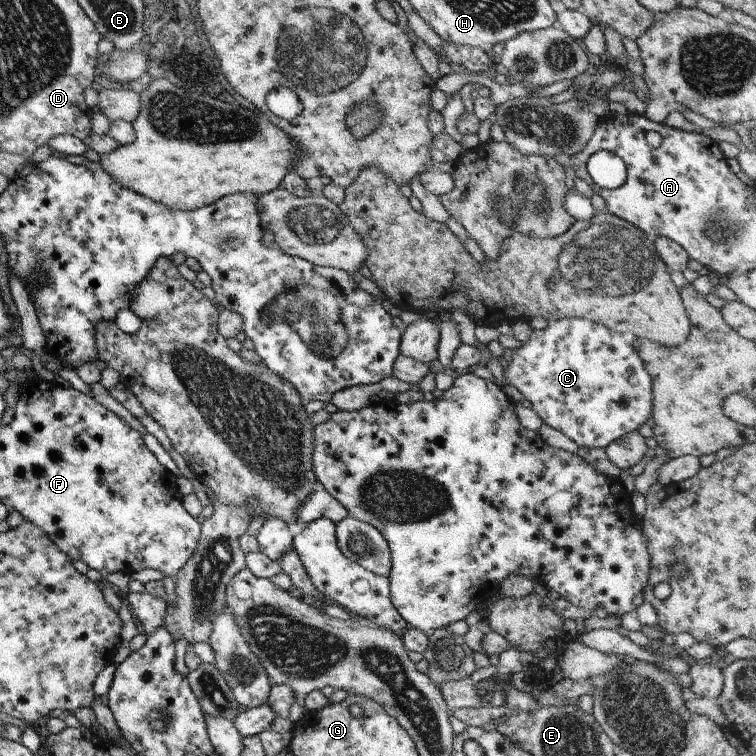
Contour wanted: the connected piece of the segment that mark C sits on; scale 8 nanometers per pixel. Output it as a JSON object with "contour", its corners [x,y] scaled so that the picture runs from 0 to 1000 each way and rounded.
{"contour":[[[741,421],[728,425],[718,437],[704,437],[700,447],[679,463],[665,491],[671,508],[692,524],[718,561],[739,569],[765,591],[800,593],[825,574],[843,570],[861,553],[861,504],[851,479],[840,466],[839,451],[782,423]]]}

